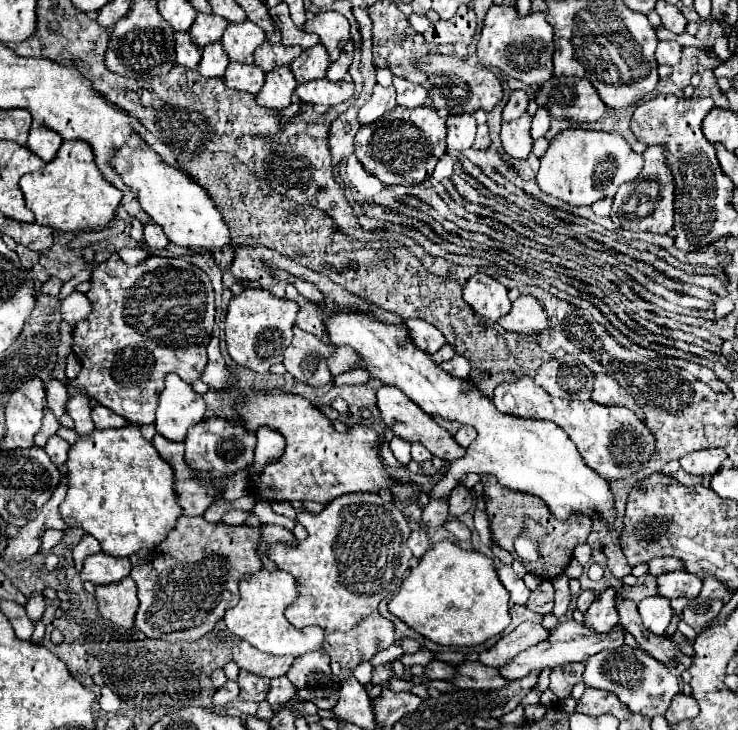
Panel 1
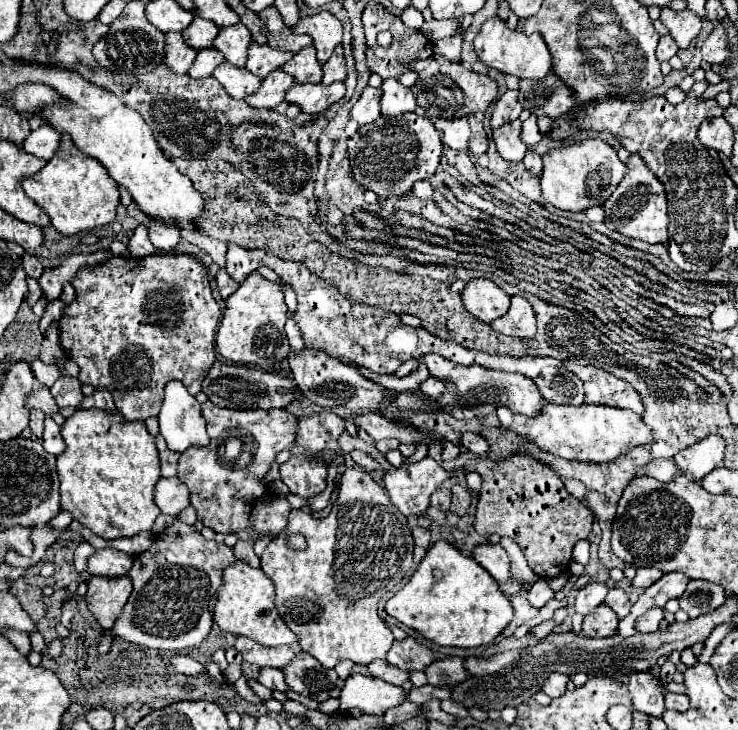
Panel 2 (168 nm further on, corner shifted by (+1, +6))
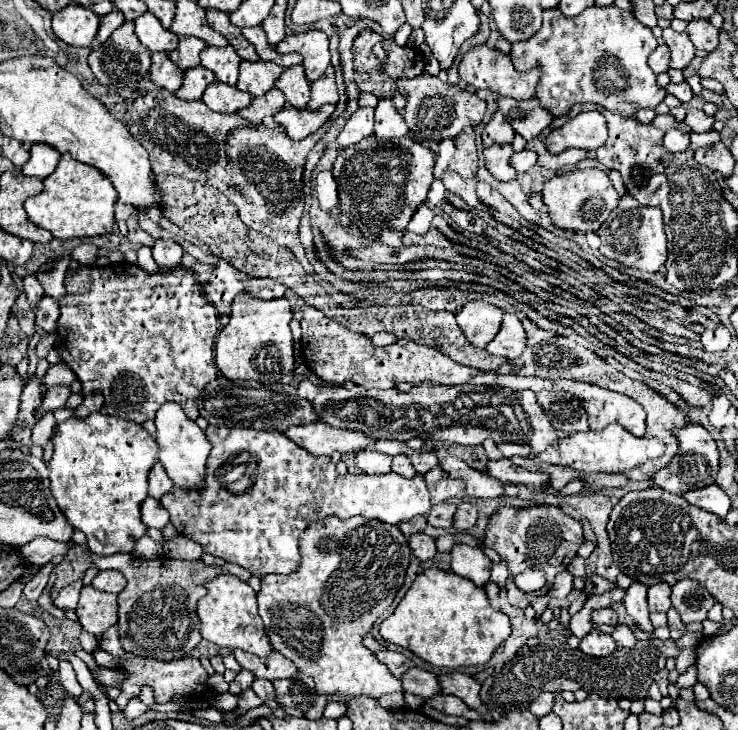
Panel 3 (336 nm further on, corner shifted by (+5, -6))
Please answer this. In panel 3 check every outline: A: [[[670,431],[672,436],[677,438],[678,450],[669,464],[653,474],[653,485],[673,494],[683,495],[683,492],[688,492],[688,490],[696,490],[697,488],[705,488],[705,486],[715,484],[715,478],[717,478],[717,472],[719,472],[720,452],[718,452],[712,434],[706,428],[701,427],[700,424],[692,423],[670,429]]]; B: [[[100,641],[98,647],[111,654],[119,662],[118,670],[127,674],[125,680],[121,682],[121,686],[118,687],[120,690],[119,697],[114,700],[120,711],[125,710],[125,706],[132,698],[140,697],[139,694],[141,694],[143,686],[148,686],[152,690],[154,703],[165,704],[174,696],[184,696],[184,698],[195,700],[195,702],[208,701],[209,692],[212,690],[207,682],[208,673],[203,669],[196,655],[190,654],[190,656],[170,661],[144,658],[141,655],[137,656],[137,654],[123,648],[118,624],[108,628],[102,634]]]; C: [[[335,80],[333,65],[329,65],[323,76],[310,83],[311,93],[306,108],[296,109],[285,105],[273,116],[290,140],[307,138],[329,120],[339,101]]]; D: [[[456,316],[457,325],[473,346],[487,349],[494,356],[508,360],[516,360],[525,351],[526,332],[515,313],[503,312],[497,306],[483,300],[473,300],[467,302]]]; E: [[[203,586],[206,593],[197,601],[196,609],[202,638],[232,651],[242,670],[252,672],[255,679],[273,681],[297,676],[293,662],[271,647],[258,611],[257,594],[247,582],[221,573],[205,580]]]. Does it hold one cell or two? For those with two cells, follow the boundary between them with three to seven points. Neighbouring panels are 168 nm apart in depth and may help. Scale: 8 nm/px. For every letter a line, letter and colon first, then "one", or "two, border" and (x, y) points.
A: one
B: one
C: two, border (335, 105), (327, 103), (315, 109), (306, 107)
D: two, border (504, 312), (501, 315), (500, 327), (486, 344), (486, 348)
E: two, border (273, 650), (263, 656), (240, 648), (235, 648), (232, 651)

